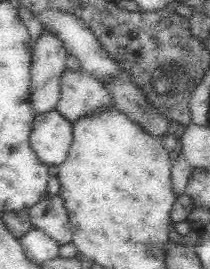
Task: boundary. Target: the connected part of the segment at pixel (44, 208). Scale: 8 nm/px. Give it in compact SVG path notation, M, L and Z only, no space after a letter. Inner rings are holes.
M59 194L49 198L44 196L26 211L29 213L32 224L43 230L59 246L71 242L73 231L71 230L68 211Z

